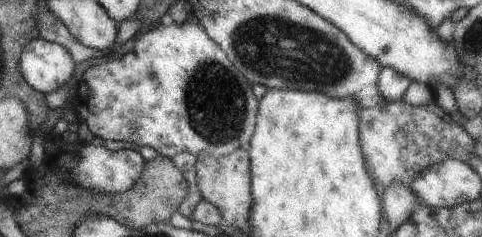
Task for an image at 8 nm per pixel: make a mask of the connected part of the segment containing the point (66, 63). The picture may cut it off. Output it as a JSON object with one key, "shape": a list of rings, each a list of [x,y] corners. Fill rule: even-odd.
{"shape":[[[42,38],[27,43],[19,59],[19,71],[25,82],[45,96],[62,88],[74,75],[75,66],[65,47]]]}

